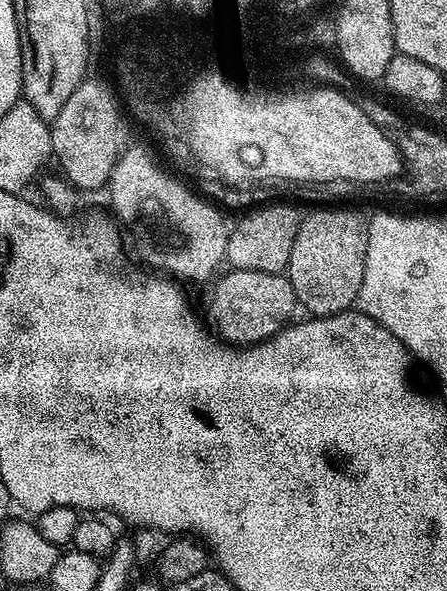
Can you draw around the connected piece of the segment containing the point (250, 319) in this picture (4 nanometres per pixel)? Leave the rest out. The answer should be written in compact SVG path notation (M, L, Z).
M228 270L228 275L218 276L219 284L211 295L211 319L220 340L232 345L264 343L272 335L292 322L291 314L297 311L293 285L286 274L260 271Z

